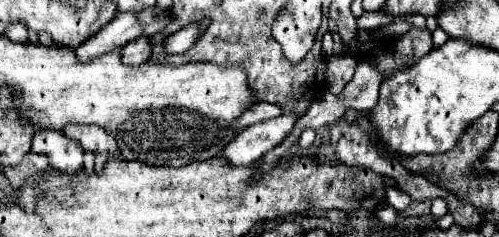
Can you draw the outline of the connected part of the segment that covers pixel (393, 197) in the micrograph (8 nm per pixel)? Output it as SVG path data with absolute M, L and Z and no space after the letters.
M394 187L386 188L385 200L398 211L406 209L412 201L406 192Z

